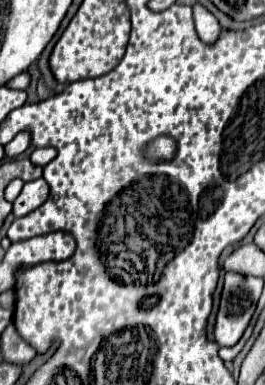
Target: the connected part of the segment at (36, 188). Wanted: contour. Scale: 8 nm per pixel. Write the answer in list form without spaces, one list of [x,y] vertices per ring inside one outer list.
[[[44,178],[26,182],[24,188],[22,188],[22,192],[18,196],[44,196],[44,200],[46,200],[48,198],[48,184],[44,182]]]

